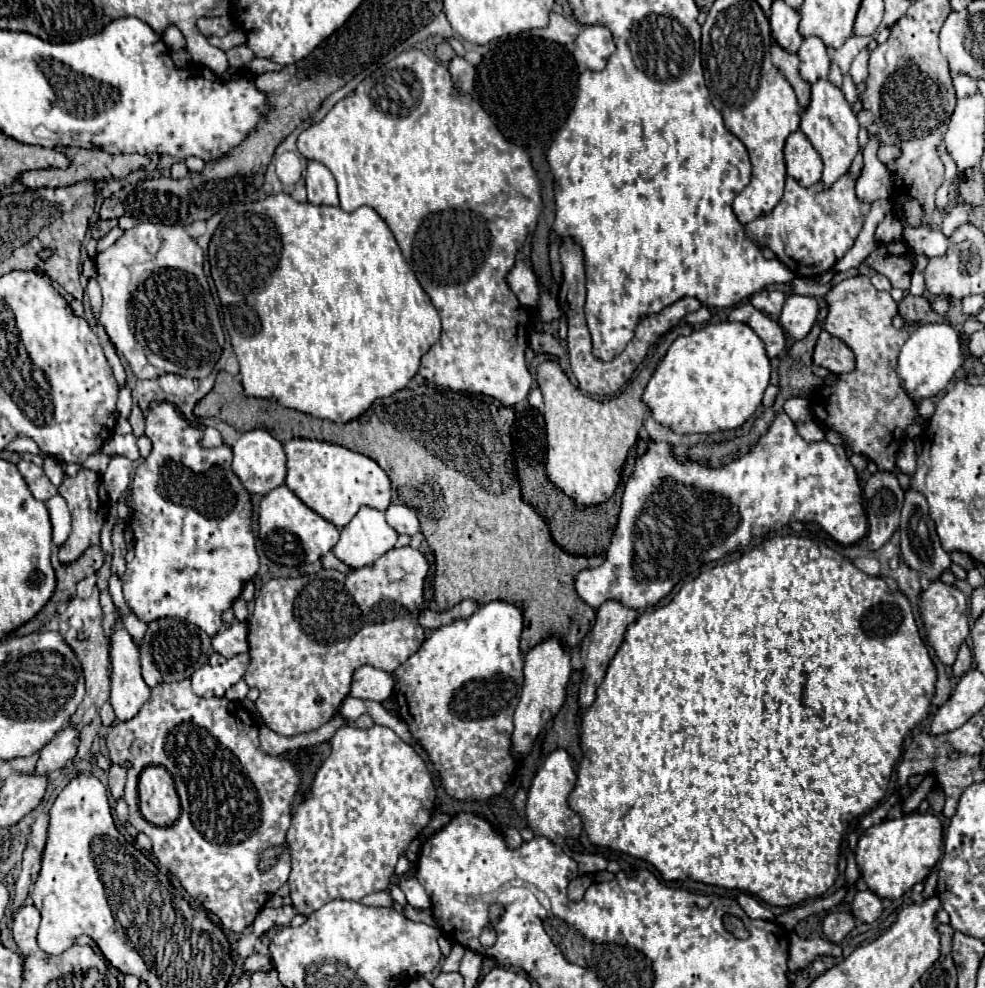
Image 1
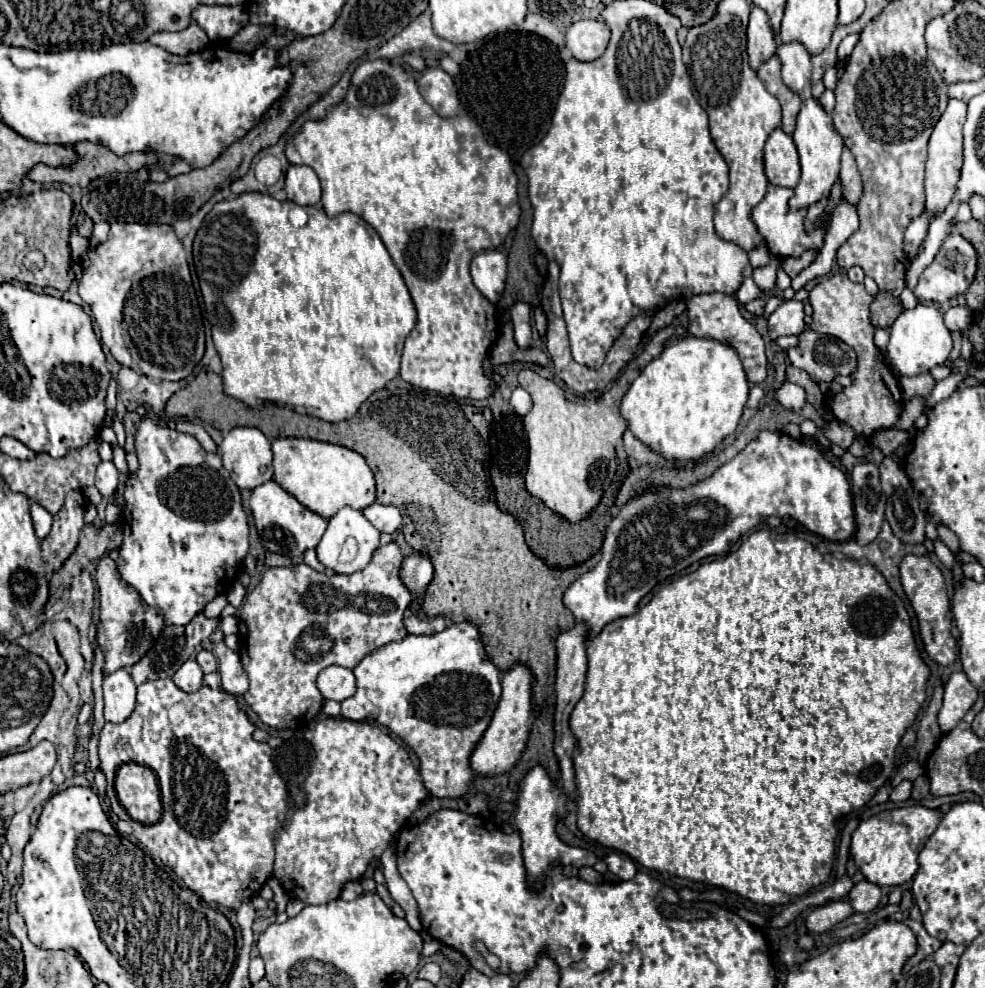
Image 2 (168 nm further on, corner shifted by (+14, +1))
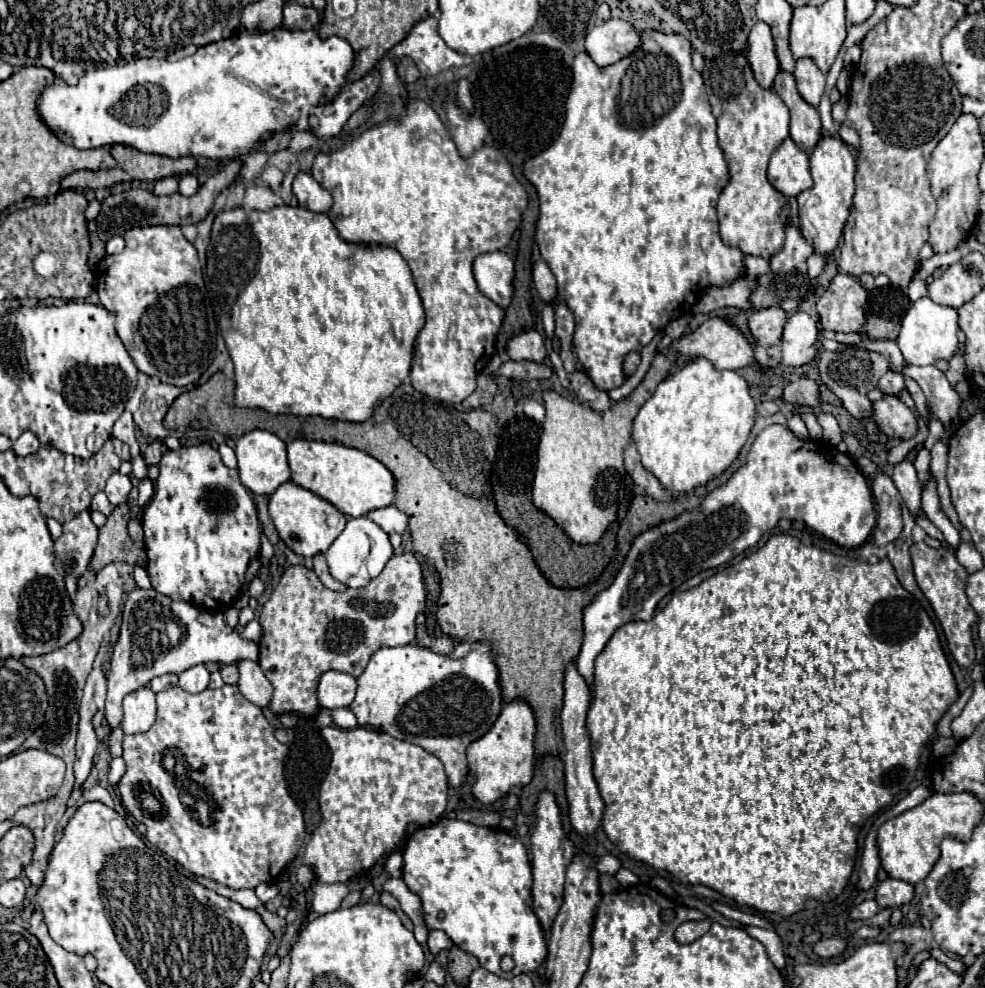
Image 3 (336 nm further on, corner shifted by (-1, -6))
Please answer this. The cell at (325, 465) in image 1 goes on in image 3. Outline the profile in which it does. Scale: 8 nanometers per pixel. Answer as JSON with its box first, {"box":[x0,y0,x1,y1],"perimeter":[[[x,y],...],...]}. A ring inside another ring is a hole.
{"box":[287,439,395,517],"perimeter":[[[295,439],[287,445],[291,481],[335,505],[343,515],[363,517],[375,509],[387,507],[395,497],[391,471],[375,457],[339,443],[321,443]]]}

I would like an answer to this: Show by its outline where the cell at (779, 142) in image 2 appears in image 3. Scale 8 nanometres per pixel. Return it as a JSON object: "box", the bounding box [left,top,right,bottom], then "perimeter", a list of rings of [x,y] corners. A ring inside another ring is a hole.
{"box":[767,137,813,197],"perimeter":[[[787,137],[771,155],[767,177],[771,185],[785,197],[797,197],[799,193],[813,187],[809,157],[803,149],[795,145],[791,137]]]}

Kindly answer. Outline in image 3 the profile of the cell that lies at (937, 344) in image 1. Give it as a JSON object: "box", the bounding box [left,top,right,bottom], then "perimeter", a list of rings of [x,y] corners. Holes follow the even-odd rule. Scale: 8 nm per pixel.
{"box":[897,297,957,365],"perimeter":[[[923,297],[907,311],[897,345],[909,365],[935,365],[939,359],[949,361],[957,353],[957,329],[957,311],[953,307],[937,305],[929,297]]]}

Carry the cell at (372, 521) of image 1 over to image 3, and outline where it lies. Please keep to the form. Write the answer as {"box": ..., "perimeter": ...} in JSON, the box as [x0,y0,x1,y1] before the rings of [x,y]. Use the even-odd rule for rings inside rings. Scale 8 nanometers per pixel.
{"box":[325,517,393,589],"perimeter":[[[369,517],[349,519],[343,533],[333,541],[329,551],[325,553],[329,573],[337,581],[345,583],[347,587],[355,587],[355,589],[365,587],[371,579],[375,579],[383,571],[391,555],[393,555],[393,545],[389,541],[389,535],[379,525],[375,525]]]}

